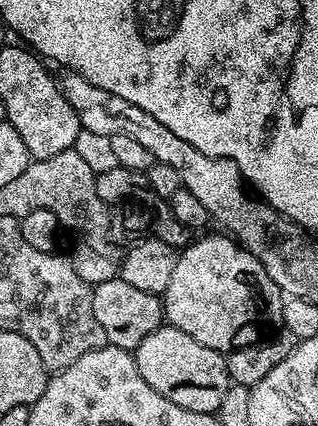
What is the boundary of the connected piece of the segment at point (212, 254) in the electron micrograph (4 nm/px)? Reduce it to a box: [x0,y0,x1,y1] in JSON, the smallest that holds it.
[164,234,258,353]

